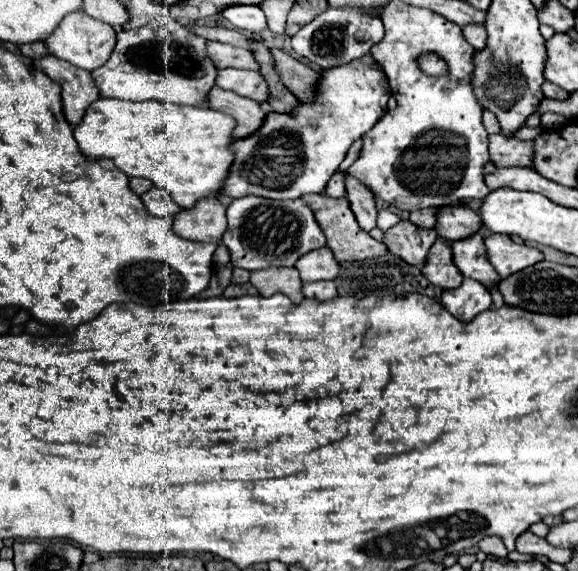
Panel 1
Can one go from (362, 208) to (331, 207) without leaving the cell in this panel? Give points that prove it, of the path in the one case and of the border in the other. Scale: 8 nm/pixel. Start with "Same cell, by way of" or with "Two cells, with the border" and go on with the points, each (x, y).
Two cells, with the border (346, 197), (349, 201), (351, 210), (353, 211), (353, 214), (355, 215), (357, 222), (359, 223), (359, 226), (365, 232), (369, 233)

